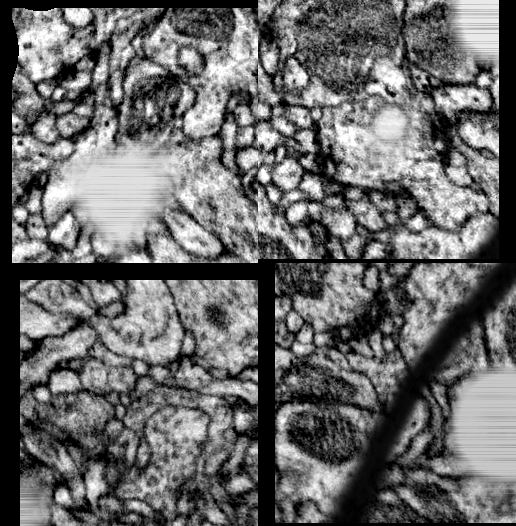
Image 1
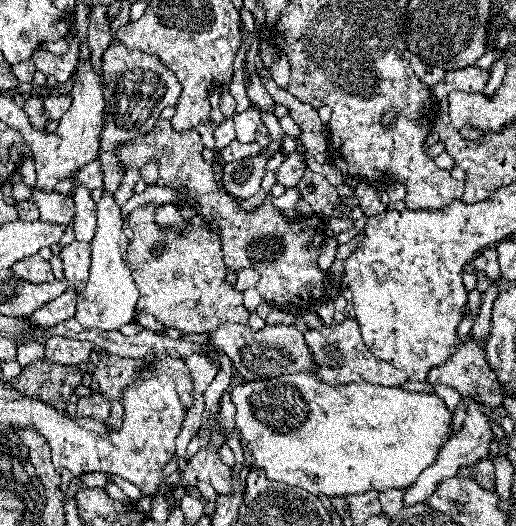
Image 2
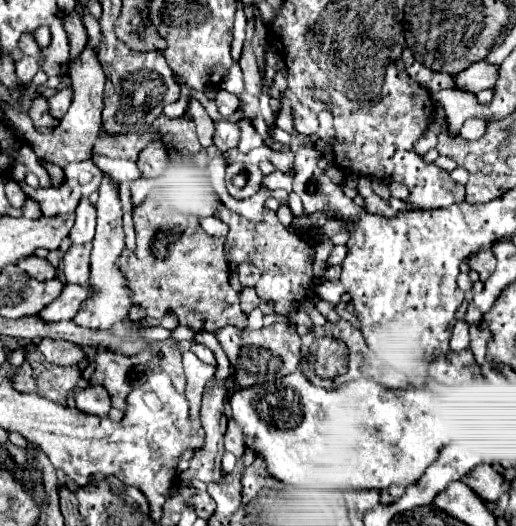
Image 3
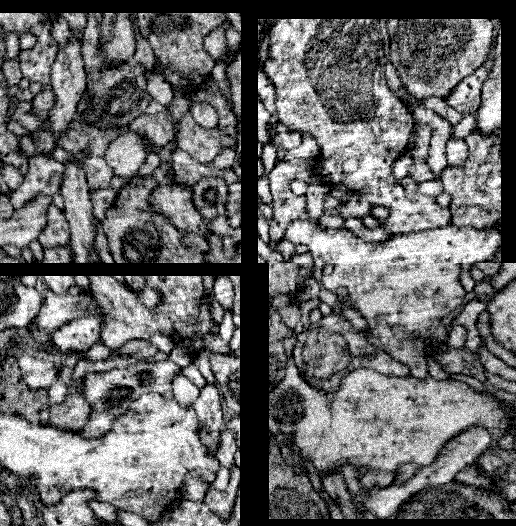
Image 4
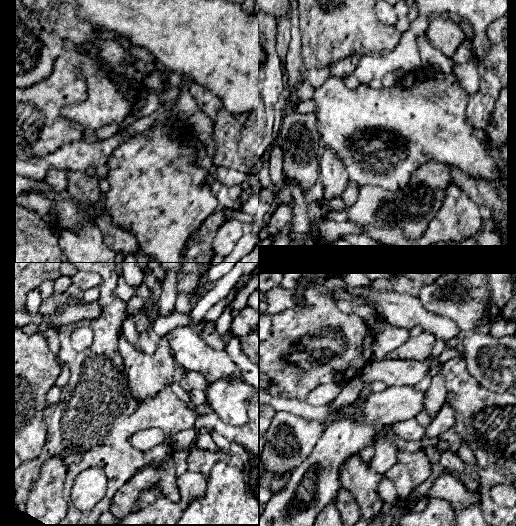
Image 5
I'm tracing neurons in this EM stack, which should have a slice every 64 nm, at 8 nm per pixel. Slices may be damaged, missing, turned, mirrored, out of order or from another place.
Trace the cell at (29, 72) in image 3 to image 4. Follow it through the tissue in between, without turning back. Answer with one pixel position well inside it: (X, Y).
(14, 76)

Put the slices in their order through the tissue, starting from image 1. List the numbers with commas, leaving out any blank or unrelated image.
1, 2, 3, 4, 5

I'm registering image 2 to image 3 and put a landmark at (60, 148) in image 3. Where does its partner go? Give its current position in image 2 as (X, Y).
(60, 148)

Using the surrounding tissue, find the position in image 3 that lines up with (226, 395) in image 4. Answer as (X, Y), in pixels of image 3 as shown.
(236, 374)

